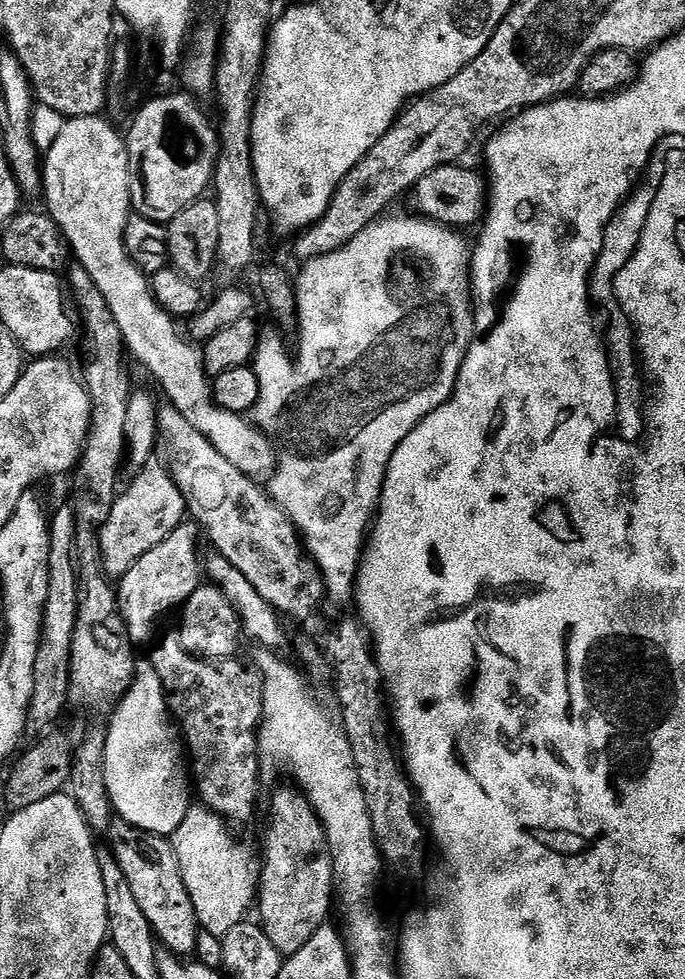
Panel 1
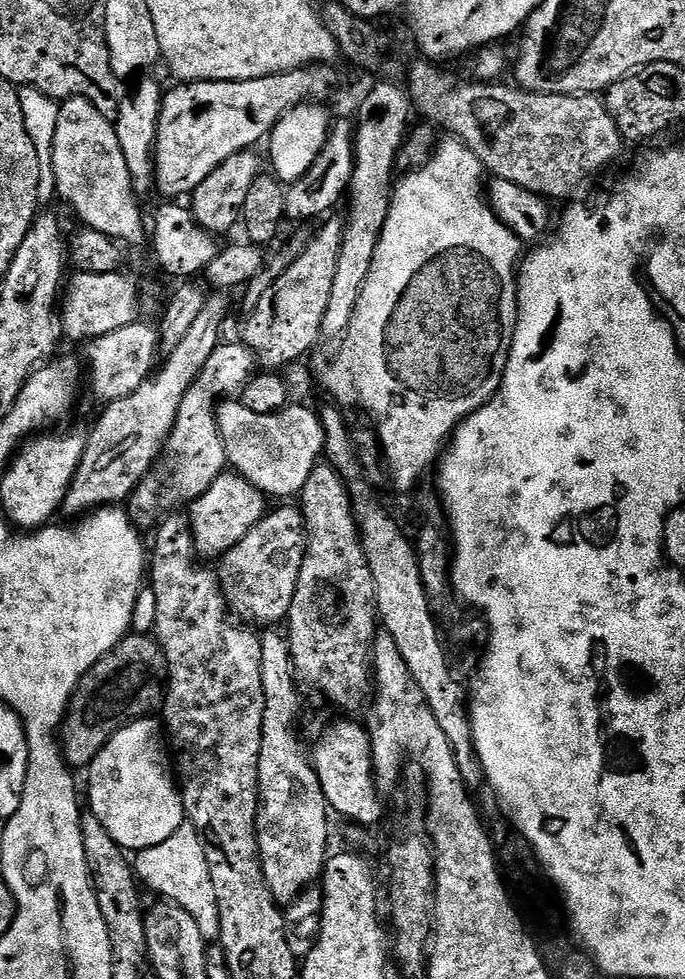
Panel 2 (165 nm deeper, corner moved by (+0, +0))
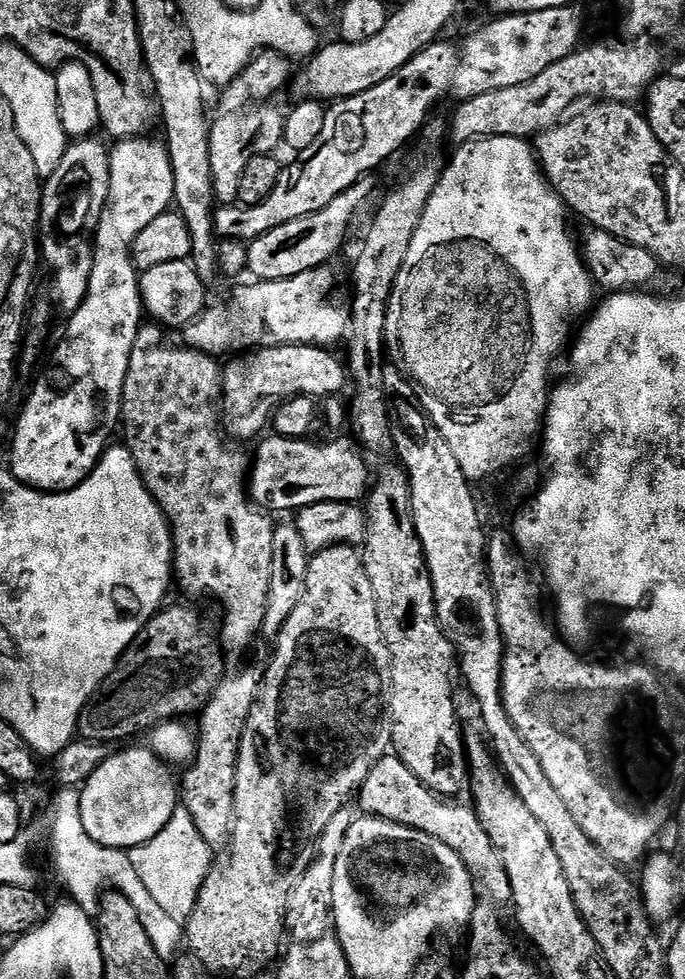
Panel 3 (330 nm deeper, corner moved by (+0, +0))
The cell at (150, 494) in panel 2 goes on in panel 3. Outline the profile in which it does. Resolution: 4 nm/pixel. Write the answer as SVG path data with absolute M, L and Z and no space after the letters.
M287 344L262 348L243 358L229 359L232 361L222 368L222 399L218 405L223 431L233 441L255 441L261 435L259 432L269 427L270 417L285 400L296 396L323 398L340 394L344 380L346 384L346 368L332 354L329 349L315 344Z

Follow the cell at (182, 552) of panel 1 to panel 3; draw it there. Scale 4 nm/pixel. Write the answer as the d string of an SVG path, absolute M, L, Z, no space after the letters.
M275 434L269 436L269 440L261 439L255 445L257 446L256 460L254 456L254 463L251 465L250 475L246 480L246 491L252 503L265 513L295 514L300 509L309 508L315 504L356 504L367 497L370 491L368 464L364 461L365 453L355 443L352 445L348 440L332 440L329 444L320 445L311 444L311 439L308 438L295 440L289 436Z

